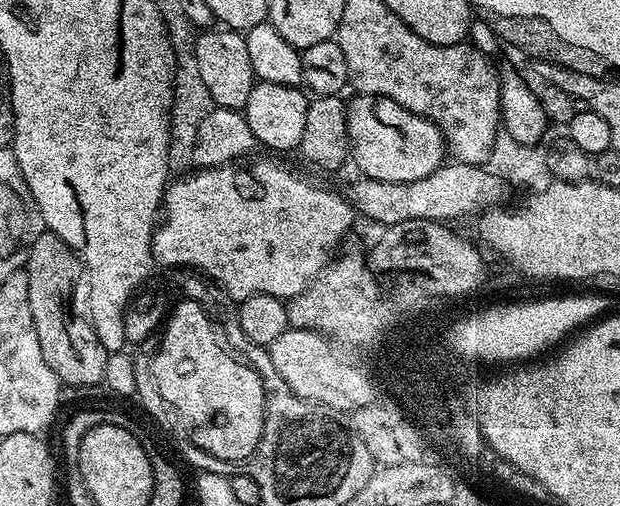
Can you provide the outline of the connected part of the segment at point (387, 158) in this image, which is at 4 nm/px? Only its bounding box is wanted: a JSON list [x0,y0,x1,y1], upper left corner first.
[347,93,445,182]

